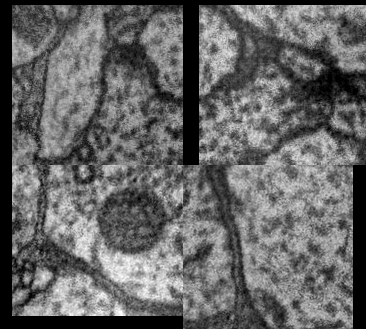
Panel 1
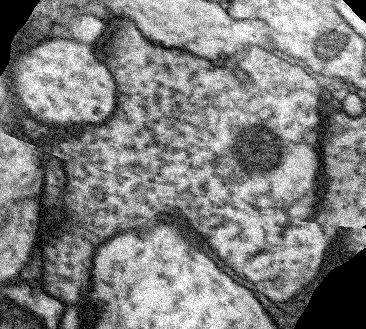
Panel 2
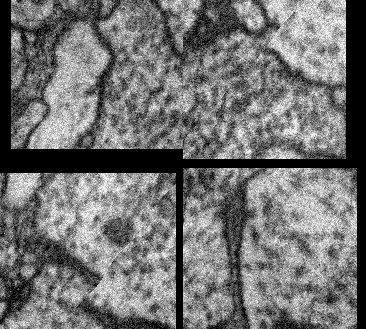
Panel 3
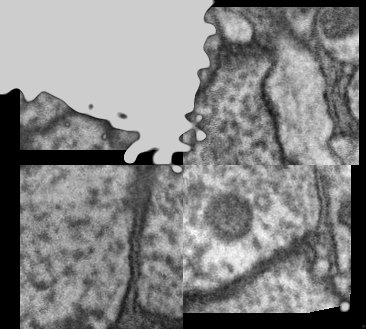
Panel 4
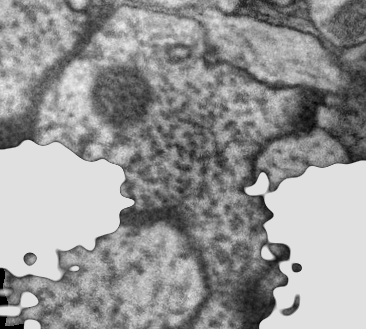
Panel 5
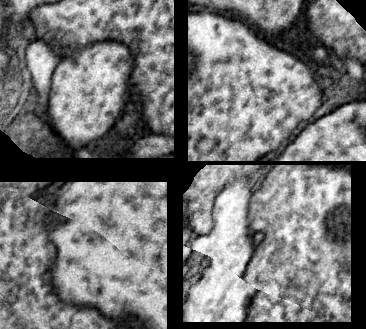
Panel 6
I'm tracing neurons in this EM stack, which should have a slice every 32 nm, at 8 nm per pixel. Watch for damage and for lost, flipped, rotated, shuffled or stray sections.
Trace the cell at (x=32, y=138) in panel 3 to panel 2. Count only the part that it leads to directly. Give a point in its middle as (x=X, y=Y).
(x=167, y=14)

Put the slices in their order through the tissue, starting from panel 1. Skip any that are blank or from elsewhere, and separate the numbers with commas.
1, 5, 2, 4, 6, 3

